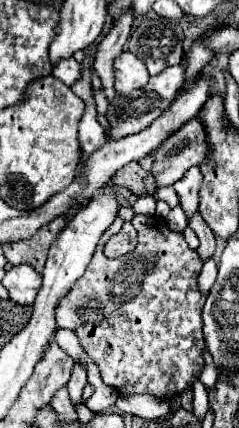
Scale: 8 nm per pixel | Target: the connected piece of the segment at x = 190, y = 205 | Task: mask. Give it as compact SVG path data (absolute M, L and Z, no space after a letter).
M190 167L186 171L186 175L174 185L178 197L180 197L180 205L184 209L186 219L190 219L196 211L198 211L198 189L200 189L200 169L198 167Z

